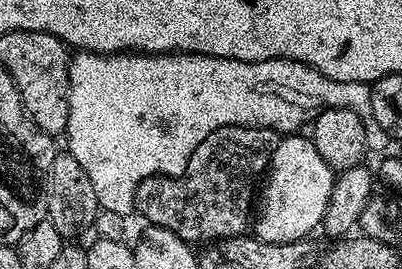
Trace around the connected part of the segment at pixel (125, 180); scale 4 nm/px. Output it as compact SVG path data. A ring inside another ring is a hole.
M79 52L70 59L69 80L66 153L72 154L77 164L85 168L85 176L89 176L93 192L97 192L100 207L118 214L132 213L135 190L145 179L156 176L177 178L183 174L197 144L201 144L205 136L217 132L217 128L260 126L276 132L299 132L323 110L354 110L357 106L356 83L329 80L329 76L317 72L312 66L288 58L246 62L182 52Z

